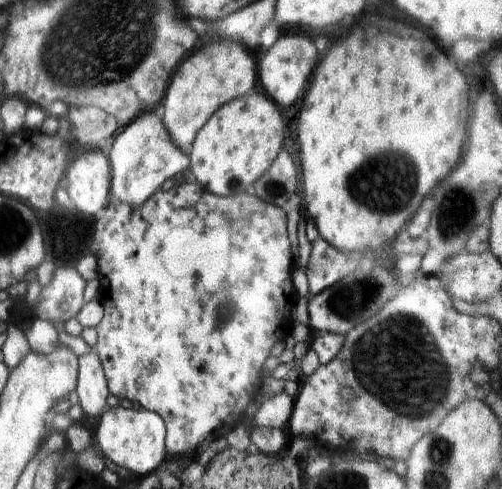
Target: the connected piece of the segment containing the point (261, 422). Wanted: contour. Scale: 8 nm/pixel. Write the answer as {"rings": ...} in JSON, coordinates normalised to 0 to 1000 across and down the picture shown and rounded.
{"rings":[[[570,802],[548,808],[546,812],[518,816],[516,836],[508,845],[506,861],[514,873],[534,873],[534,877],[562,877],[582,843],[586,840],[584,812]]]}

